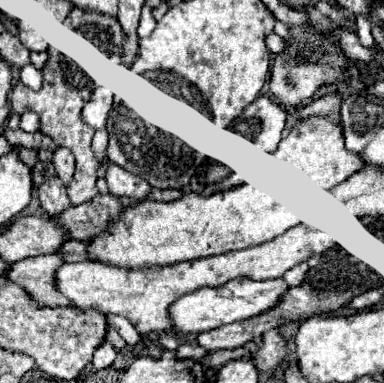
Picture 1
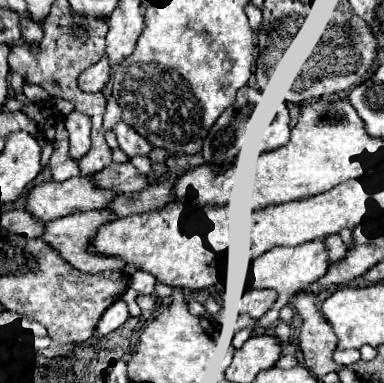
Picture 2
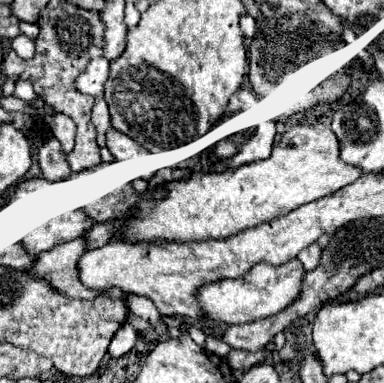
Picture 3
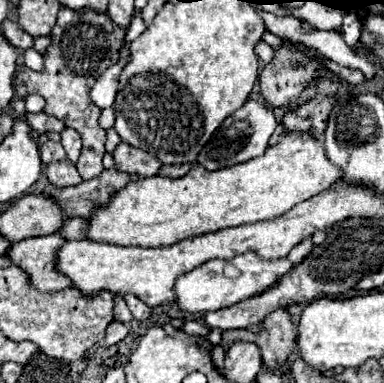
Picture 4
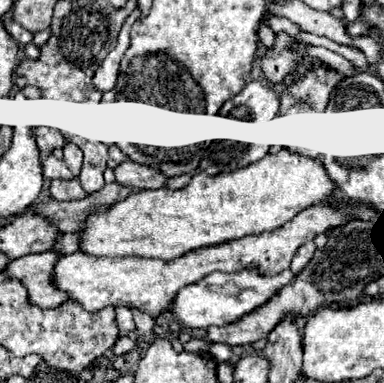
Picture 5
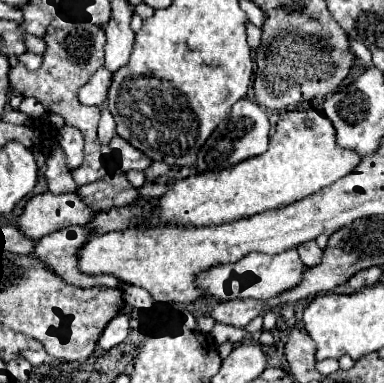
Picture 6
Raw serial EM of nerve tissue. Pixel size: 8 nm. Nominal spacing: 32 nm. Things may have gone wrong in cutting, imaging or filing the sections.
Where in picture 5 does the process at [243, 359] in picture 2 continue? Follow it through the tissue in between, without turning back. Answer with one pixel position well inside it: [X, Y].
[250, 376]

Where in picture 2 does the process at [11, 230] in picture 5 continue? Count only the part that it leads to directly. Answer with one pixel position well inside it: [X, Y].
[53, 200]

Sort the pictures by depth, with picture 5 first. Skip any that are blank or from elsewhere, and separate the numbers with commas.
5, 4, 1, 3, 6, 2

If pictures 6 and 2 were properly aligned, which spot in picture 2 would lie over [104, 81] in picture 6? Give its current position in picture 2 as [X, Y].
[109, 67]

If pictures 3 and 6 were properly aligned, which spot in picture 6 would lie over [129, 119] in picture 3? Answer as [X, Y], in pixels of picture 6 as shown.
[133, 127]

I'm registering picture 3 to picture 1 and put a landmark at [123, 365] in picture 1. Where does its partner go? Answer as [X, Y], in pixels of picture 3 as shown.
[145, 348]

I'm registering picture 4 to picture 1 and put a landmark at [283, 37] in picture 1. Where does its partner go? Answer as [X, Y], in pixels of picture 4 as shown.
[270, 43]

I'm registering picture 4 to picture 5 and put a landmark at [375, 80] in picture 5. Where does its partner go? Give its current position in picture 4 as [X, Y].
[375, 103]

